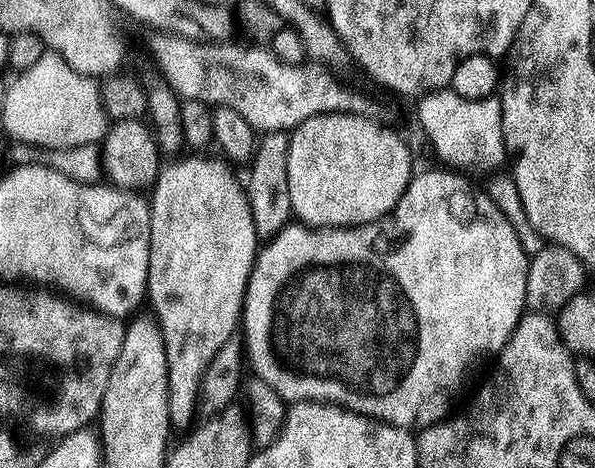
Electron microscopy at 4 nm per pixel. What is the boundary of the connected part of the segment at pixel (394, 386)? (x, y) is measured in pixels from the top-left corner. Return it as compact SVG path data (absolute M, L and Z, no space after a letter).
M438 168L428 173L416 172L395 208L368 225L353 225L345 229L313 229L310 225L287 224L258 250L252 271L255 274L255 285L259 285L259 281L263 281L263 285L267 285L267 281L291 281L291 285L287 285L287 297L299 297L299 301L287 301L287 305L291 305L291 317L307 317L307 321L311 321L311 325L291 325L291 341L295 341L295 345L307 353L307 357L303 357L303 361L307 361L307 369L315 369L315 401L341 405L354 413L364 413L367 417L408 431L422 431L428 425L437 425L452 412L451 404L462 391L471 365L486 357L494 358L500 353L525 312L529 256L522 250L512 224L488 194L483 191L478 193L462 172Z

